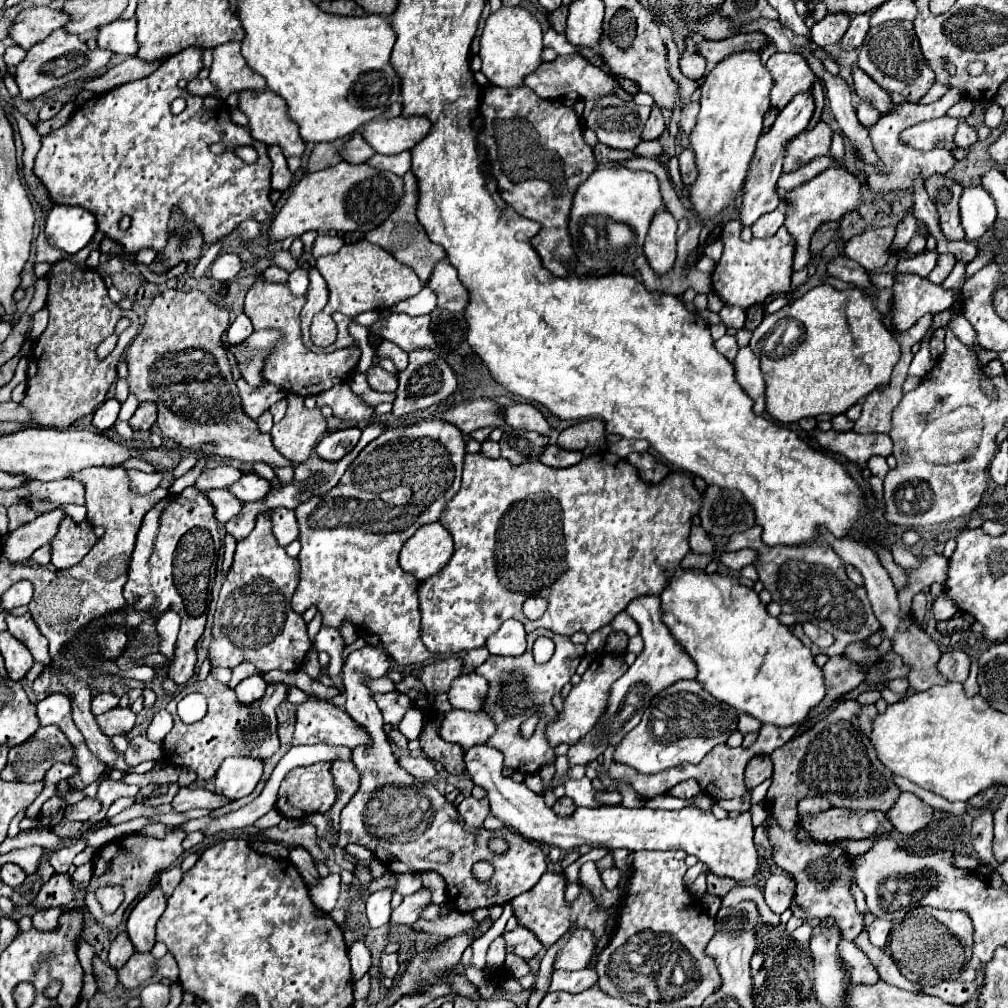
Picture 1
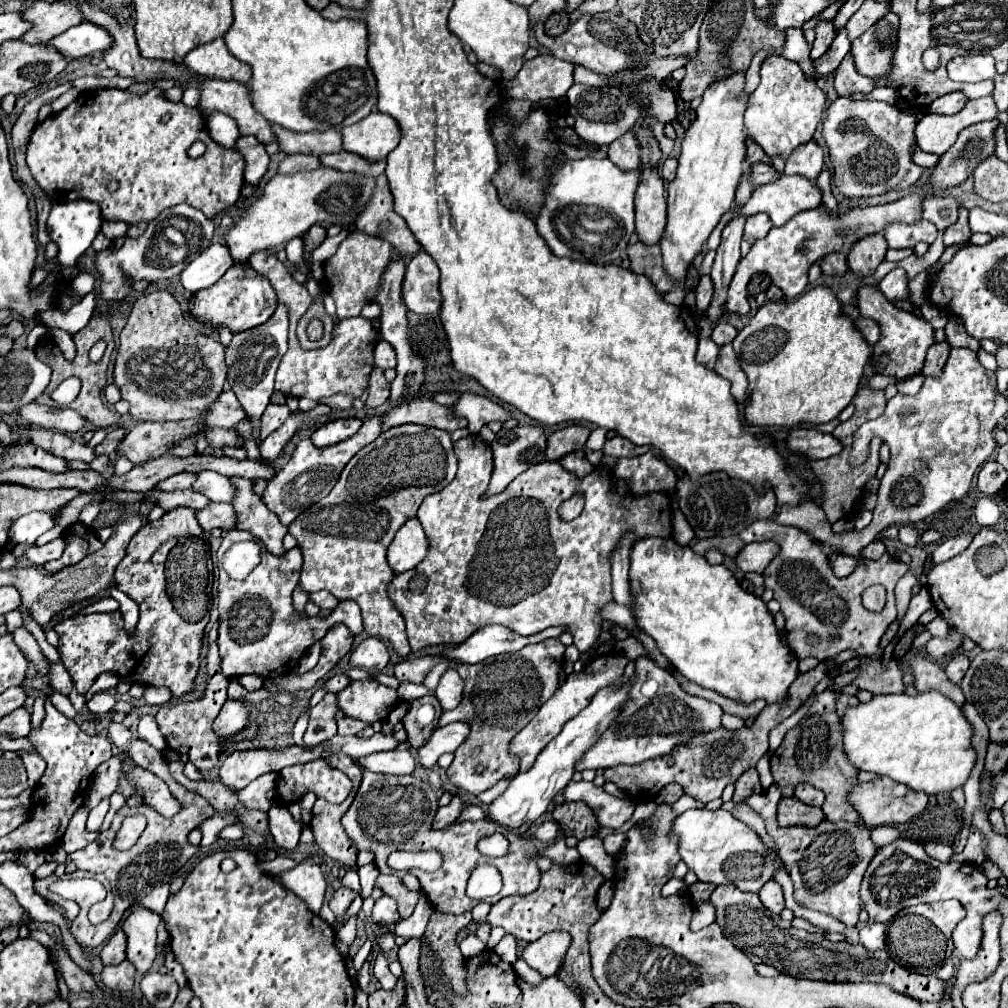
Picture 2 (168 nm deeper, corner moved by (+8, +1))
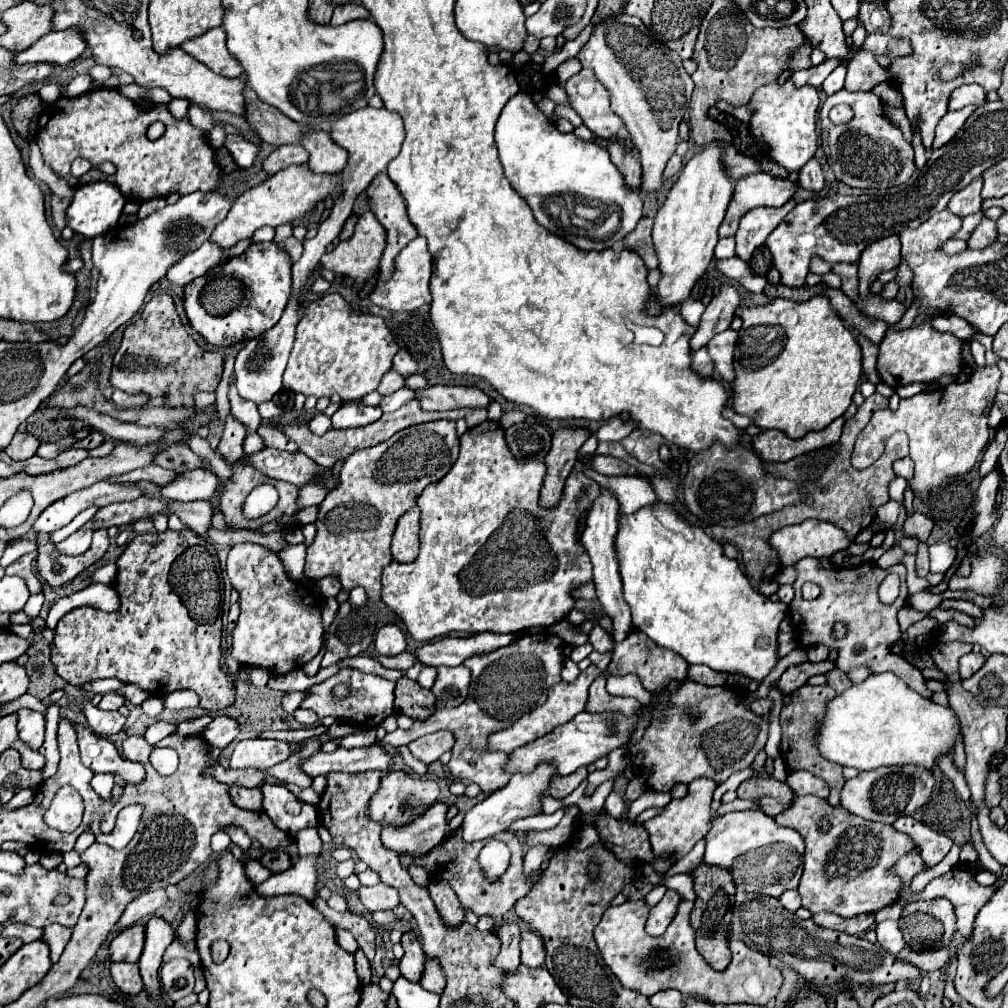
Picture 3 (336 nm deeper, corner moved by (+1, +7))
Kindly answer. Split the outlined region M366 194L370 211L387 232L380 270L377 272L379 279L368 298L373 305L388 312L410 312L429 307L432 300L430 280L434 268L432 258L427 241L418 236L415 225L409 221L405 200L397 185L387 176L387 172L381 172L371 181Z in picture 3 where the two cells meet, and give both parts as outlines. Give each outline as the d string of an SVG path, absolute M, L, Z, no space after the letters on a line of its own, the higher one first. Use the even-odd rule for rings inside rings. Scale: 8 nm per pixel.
M381 172L374 177L374 181L371 181L371 184L369 184L366 194L366 201L368 201L370 211L372 211L374 217L377 218L377 221L383 225L387 232L385 250L383 250L383 256L380 259L380 270L377 272L380 280L387 280L393 273L395 257L399 255L400 250L404 249L410 241L413 241L418 236L417 229L409 221L405 200L399 189L397 189L397 185L387 176L387 172Z
M417 236L394 259L393 273L387 280L377 280L369 295L371 303L384 311L410 312L429 307L431 304L430 280L433 275L432 258L428 251L427 241Z

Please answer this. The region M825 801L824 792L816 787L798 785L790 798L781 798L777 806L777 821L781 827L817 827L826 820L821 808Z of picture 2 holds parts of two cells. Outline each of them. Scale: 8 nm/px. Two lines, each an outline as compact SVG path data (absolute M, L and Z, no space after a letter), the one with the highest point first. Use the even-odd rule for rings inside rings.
M806 784L798 785L794 791L793 797L796 797L798 801L801 801L801 803L804 803L805 805L812 805L816 807L823 806L825 801L823 791Z
M796 797L781 798L777 806L777 821L781 827L817 827L826 820L821 807L805 805Z

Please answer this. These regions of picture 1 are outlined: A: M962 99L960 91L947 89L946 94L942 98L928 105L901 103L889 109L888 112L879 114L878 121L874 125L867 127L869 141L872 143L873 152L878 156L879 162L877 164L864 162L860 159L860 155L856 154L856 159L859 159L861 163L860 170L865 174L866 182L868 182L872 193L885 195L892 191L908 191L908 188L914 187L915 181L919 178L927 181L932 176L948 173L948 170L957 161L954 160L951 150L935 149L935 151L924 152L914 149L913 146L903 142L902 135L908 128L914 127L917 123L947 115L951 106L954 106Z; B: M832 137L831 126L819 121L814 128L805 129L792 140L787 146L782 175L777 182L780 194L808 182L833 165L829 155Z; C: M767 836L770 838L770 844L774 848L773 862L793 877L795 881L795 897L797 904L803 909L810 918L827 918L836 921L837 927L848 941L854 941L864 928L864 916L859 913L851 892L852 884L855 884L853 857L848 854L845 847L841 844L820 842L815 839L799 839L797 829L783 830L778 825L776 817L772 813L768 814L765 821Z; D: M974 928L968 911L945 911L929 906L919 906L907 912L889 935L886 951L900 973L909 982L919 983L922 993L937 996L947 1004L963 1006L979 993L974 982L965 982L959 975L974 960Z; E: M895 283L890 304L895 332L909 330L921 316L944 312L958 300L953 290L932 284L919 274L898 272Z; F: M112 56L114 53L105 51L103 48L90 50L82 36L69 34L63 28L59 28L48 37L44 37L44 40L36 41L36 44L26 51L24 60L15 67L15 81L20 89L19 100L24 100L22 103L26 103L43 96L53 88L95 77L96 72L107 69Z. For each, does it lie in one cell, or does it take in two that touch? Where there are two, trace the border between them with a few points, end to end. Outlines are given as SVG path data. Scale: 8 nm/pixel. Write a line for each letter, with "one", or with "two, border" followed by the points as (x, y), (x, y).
A: one
B: two, border (828, 155), (814, 158), (794, 170), (783, 171)
C: one
D: two, border (957, 978), (939, 981), (921, 985)
E: one
F: one

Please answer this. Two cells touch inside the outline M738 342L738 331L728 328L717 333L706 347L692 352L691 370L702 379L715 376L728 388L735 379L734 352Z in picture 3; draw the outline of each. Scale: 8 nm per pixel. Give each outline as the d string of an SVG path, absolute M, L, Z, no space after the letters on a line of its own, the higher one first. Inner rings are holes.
M728 328L717 333L706 345L711 361L714 362L714 376L728 388L732 386L735 379L734 352L736 342L738 342L738 331Z
M706 347L692 352L690 367L702 379L714 376L714 362L711 361Z

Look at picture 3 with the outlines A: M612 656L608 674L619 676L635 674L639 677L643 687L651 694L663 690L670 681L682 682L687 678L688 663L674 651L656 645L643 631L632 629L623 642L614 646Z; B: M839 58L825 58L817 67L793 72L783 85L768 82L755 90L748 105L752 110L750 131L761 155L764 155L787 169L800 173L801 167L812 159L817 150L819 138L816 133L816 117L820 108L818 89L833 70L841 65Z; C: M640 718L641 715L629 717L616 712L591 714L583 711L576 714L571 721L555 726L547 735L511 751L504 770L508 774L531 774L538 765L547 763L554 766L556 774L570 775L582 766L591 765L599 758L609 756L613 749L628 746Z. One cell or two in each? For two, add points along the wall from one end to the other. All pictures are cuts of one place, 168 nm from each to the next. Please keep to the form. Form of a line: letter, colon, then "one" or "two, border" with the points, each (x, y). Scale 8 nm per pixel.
A: one
B: two, border (791, 78), (792, 84), (797, 88), (804, 84), (811, 84), (817, 90)
C: one

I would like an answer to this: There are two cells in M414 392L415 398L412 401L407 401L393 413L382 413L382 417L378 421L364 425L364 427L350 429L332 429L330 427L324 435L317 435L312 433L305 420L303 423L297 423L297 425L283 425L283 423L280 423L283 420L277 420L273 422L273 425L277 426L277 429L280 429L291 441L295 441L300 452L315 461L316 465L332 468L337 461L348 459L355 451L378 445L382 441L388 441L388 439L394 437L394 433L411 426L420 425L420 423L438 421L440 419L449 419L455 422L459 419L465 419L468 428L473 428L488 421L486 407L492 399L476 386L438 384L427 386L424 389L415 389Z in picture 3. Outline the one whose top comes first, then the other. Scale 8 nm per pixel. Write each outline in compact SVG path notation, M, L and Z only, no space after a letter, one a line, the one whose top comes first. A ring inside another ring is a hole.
M438 384L415 389L414 399L424 411L443 412L461 408L486 408L492 399L474 386Z
M413 399L412 401L407 401L407 403L399 407L396 411L393 411L393 413L382 413L382 417L380 417L378 421L374 421L374 423L364 425L364 427L350 429L332 429L330 427L324 435L312 433L305 420L303 423L297 423L297 425L283 425L283 423L280 423L283 420L277 420L273 422L273 425L277 426L277 429L280 429L291 441L295 441L300 452L315 461L316 465L332 468L337 461L348 459L355 451L367 449L367 447L371 447L372 445L378 445L378 443L382 443L382 441L388 441L388 439L394 437L394 433L398 433L398 431L410 428L411 426L420 425L420 423L438 421L440 419L449 419L455 422L459 419L465 419L468 428L473 428L488 421L488 411L487 408L461 408L443 412L430 412L420 408L419 402Z

